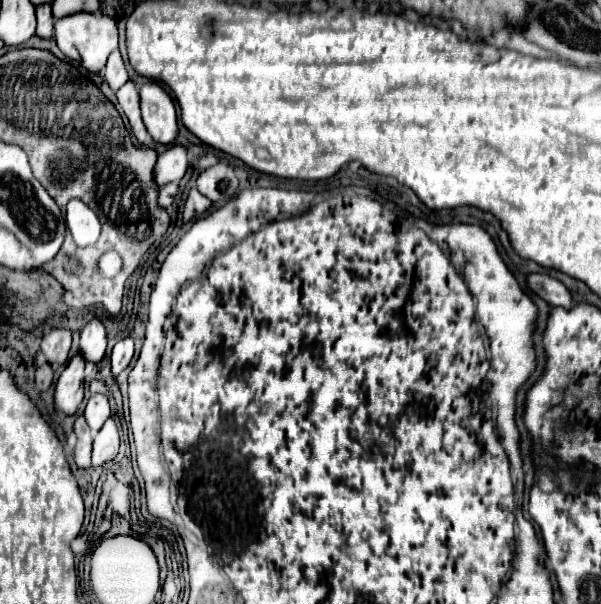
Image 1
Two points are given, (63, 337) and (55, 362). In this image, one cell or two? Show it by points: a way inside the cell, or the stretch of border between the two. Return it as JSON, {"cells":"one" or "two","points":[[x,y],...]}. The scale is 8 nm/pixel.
{"cells":"one","points":[[62,350]]}

